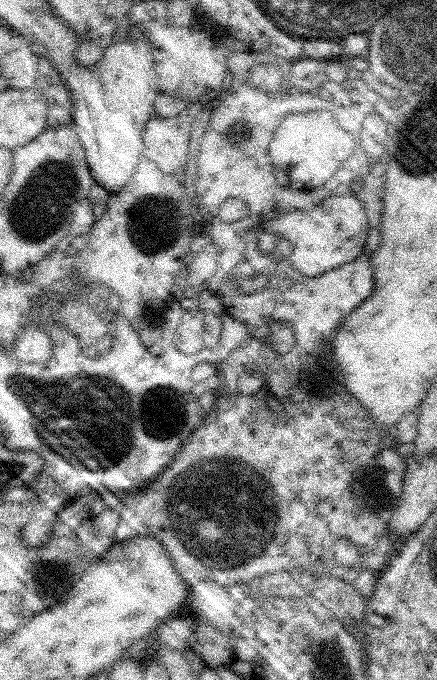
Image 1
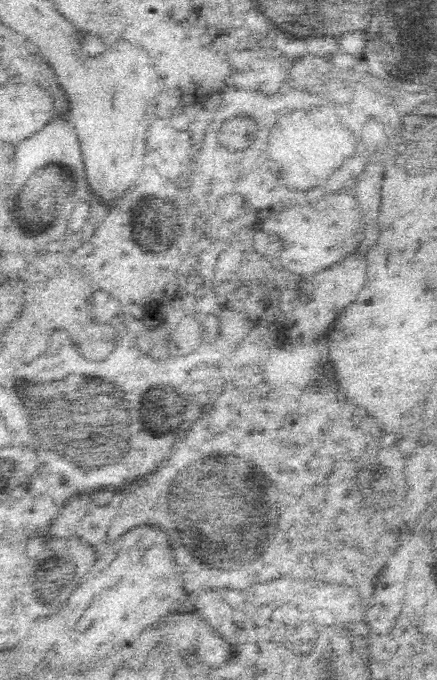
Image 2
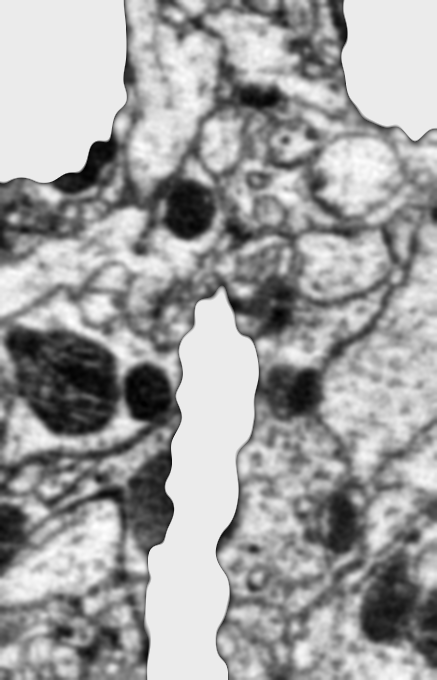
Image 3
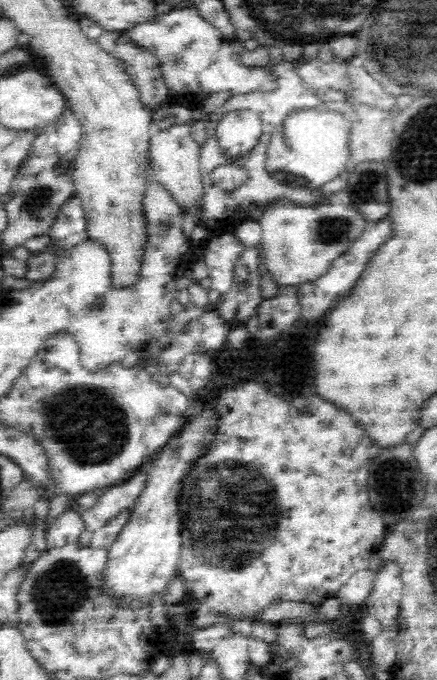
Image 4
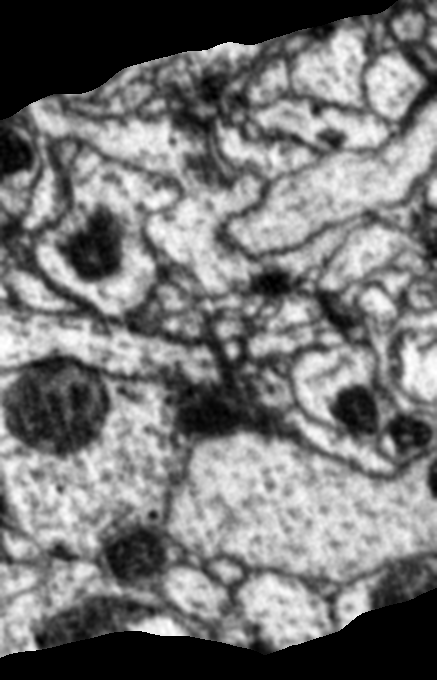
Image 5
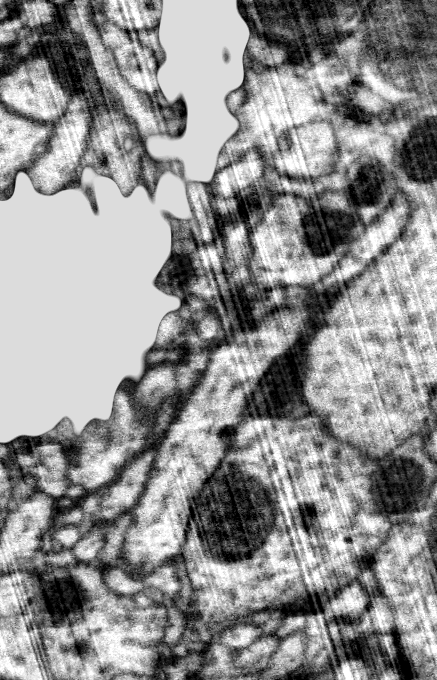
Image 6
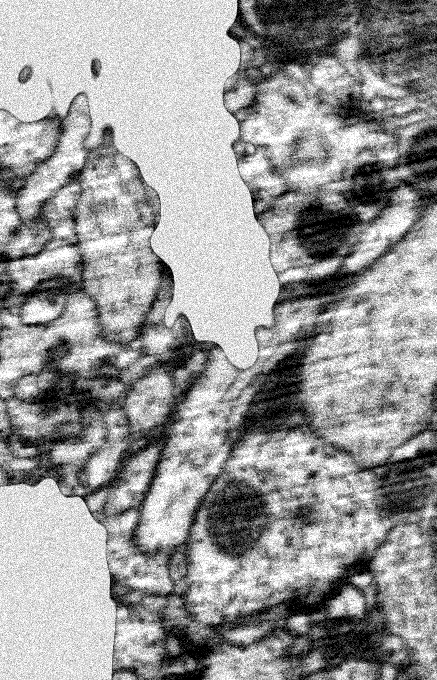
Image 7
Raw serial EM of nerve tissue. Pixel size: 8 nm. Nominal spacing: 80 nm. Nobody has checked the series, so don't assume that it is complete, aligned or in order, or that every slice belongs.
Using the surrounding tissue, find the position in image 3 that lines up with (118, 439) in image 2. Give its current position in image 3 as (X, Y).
(96, 410)

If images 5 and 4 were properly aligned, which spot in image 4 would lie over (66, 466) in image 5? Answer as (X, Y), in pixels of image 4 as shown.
(291, 524)

